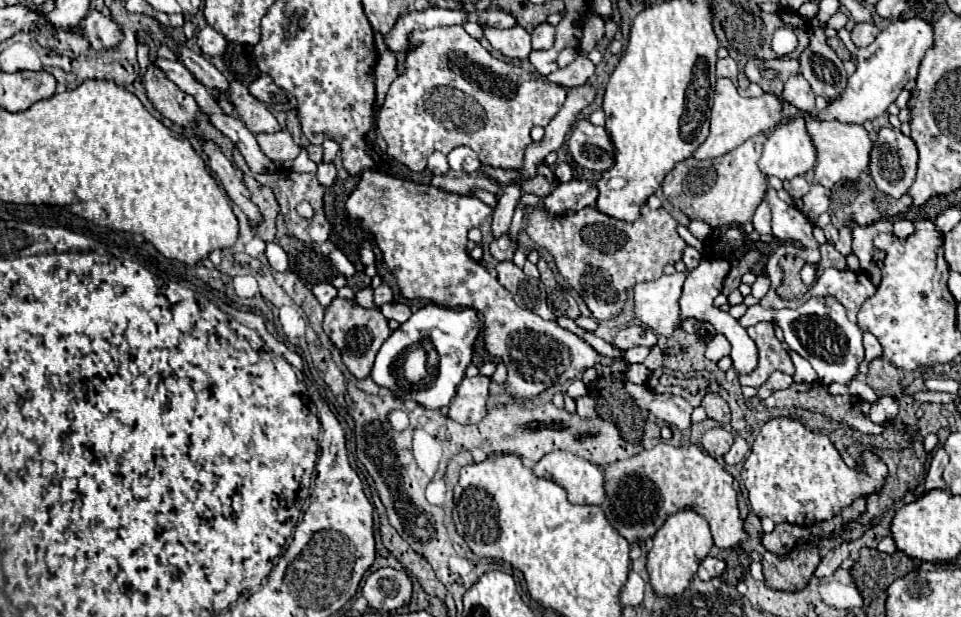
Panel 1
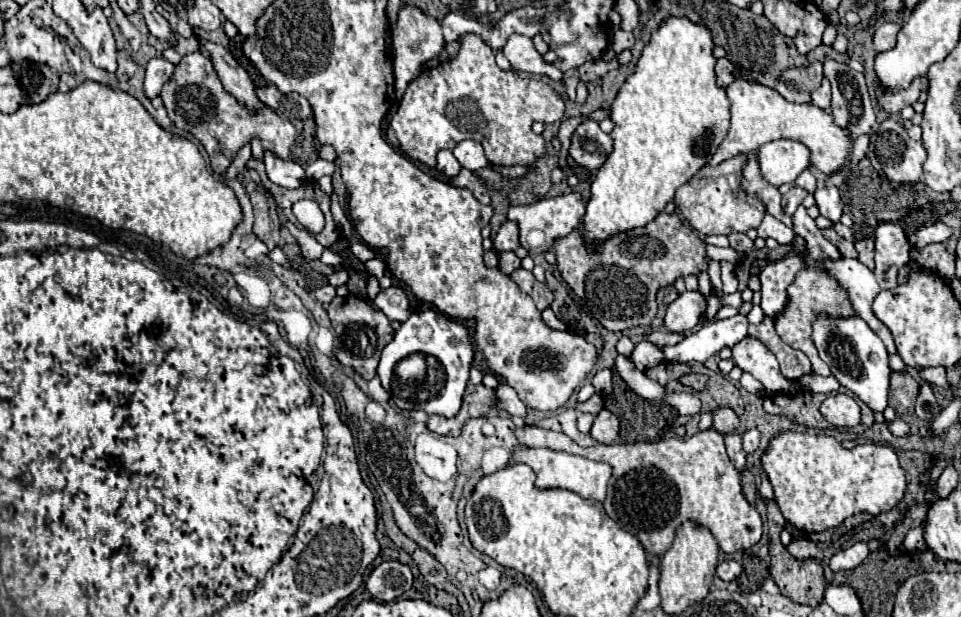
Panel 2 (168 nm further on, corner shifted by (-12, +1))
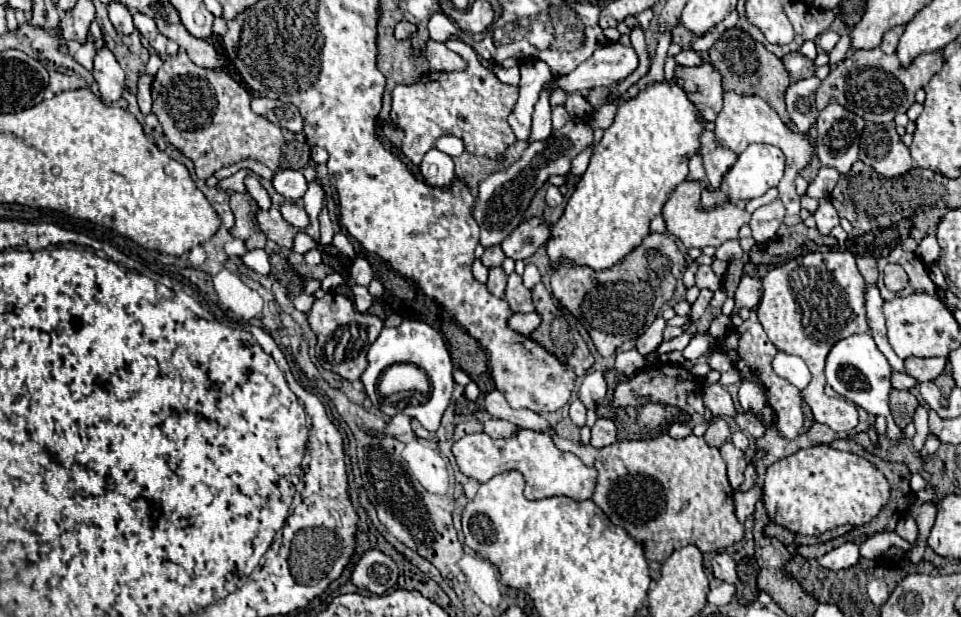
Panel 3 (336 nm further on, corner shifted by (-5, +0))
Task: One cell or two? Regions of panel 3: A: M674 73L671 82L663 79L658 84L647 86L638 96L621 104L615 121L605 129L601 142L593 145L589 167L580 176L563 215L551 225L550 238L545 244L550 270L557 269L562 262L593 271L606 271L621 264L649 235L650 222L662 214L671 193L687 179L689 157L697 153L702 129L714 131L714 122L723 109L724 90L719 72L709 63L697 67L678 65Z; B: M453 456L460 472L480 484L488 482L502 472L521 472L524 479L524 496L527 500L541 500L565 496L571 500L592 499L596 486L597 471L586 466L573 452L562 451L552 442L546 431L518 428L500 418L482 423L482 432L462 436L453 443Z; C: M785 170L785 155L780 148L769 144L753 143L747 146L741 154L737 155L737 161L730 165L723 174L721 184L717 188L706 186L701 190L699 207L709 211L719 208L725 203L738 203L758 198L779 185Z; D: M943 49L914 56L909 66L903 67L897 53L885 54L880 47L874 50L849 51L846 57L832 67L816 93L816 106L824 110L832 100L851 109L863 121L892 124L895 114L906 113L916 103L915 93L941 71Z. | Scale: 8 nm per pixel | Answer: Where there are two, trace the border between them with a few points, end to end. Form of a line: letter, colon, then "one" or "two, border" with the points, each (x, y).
A: two, border (675, 78), (676, 83), (686, 94), (698, 113), (713, 123)
B: two, border (518, 428), (508, 436), (498, 438), (482, 432)
C: one
D: one

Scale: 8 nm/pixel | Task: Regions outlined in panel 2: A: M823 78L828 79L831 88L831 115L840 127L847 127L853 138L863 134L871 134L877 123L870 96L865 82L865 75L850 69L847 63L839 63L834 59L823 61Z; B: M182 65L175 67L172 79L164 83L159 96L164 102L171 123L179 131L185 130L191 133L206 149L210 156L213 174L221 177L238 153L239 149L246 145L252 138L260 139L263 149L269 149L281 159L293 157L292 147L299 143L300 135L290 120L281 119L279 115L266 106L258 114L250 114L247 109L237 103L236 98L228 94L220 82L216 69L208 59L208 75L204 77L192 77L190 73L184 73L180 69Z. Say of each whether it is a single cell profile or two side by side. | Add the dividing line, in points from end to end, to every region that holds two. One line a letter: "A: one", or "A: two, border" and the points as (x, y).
A: one
B: one

